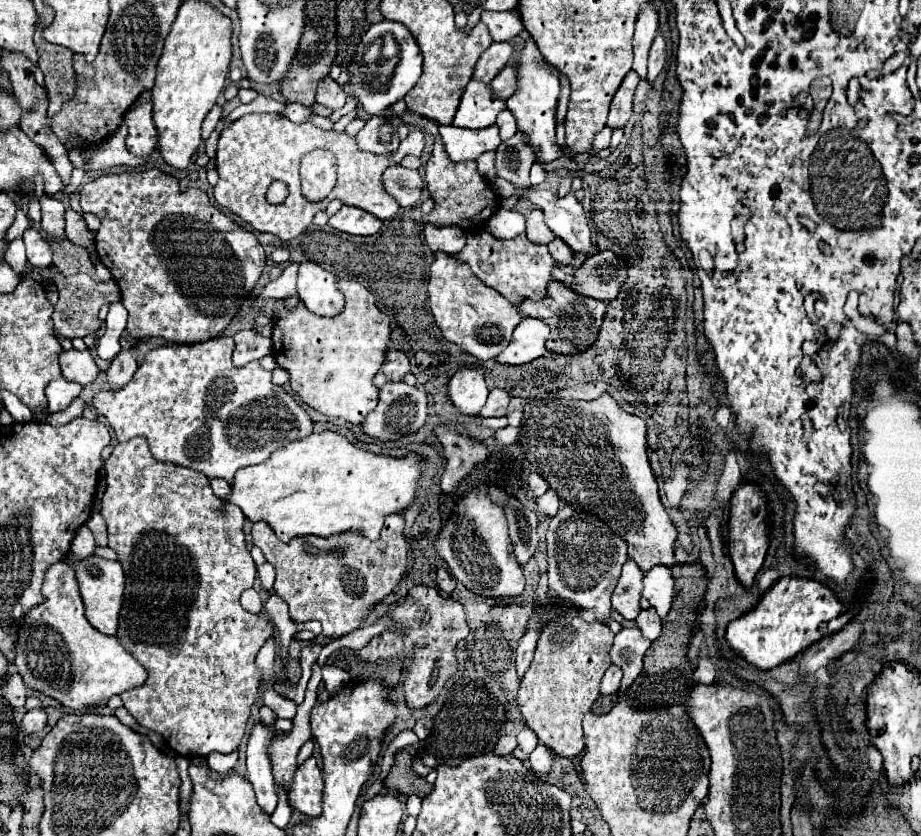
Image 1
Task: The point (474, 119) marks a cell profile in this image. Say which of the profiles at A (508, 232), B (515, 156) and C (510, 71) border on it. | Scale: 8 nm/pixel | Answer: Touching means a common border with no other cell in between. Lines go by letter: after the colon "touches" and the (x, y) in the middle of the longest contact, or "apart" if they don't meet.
A: apart
B: apart
C: touches (496, 93)

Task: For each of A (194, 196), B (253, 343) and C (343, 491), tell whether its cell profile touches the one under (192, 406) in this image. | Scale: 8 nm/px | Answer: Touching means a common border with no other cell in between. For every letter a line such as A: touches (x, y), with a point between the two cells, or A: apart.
A: touches (196, 342)
B: touches (232, 353)
C: touches (271, 454)

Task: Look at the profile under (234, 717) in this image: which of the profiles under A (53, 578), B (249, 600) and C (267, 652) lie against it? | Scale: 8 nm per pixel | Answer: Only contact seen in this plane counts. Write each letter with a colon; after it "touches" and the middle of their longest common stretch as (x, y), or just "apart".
A: touches (136, 660)
B: touches (242, 605)
C: touches (256, 657)

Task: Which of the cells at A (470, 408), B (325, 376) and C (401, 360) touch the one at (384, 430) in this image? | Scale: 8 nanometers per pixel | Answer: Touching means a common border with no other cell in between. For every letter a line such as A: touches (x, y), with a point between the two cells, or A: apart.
A: apart
B: touches (373, 408)
C: touches (389, 381)

